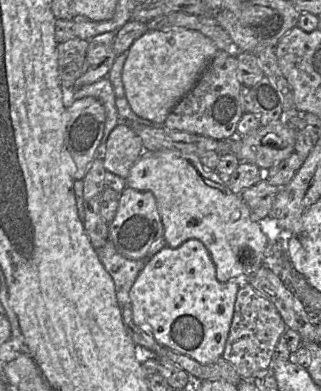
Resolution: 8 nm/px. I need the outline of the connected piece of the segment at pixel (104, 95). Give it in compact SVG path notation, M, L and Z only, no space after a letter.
M103 78L95 83L85 85L79 89L74 89L74 100L79 100L85 97L94 97L98 99L105 108L106 120L104 135L96 149L95 156L95 158L99 158L104 161L108 138L113 129L120 122L113 85L108 78Z

